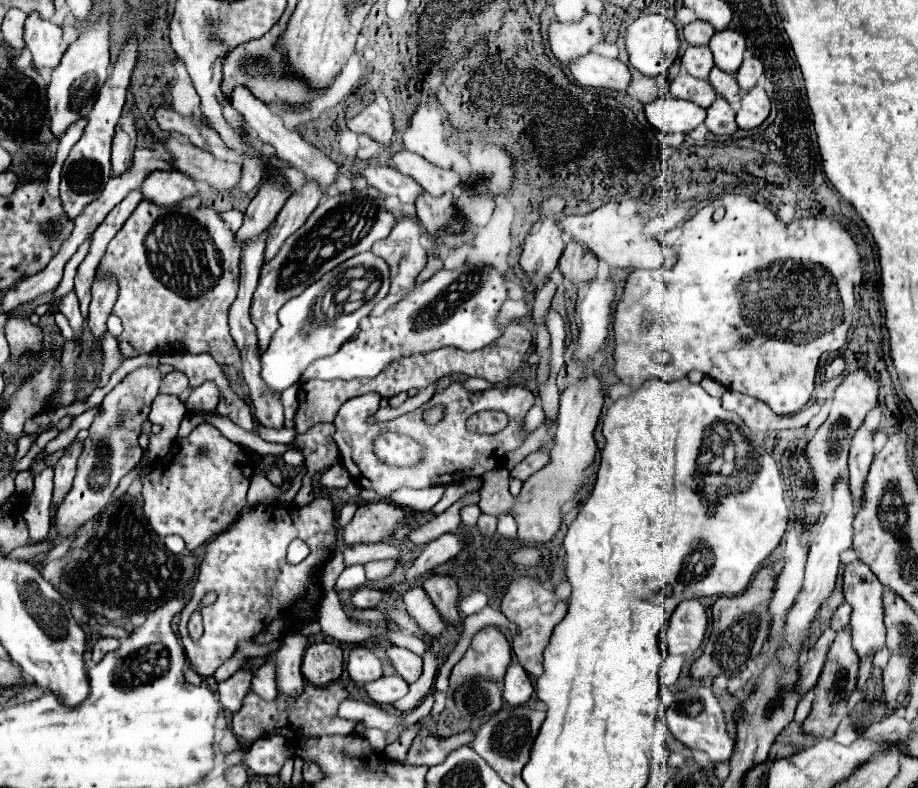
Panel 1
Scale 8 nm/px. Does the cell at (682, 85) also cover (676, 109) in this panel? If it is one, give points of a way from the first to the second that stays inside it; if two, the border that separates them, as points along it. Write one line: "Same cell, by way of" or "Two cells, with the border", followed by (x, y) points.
Two cells, with the border (670, 93), (672, 97), (686, 101), (690, 100), (690, 103), (698, 104), (698, 107), (703, 107), (704, 109), (706, 109)

